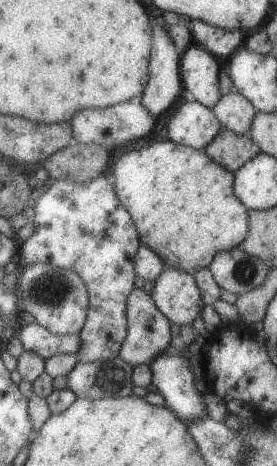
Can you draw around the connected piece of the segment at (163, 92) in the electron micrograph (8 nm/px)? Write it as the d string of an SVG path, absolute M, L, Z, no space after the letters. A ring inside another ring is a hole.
M153 18L151 22L153 39L149 58L149 81L142 94L141 103L154 118L158 118L162 112L166 112L168 108L172 108L178 102L178 98L182 97L184 86L180 72L181 54L175 47L166 24L160 18Z

